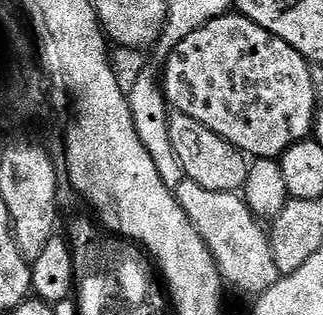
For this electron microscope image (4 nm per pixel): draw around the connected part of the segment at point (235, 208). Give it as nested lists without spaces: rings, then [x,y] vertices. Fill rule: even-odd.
[[[187,178],[174,191],[176,200],[206,242],[221,277],[227,283],[229,281],[250,296],[260,295],[277,284],[282,274],[274,262],[271,237],[265,229],[262,230],[261,223],[239,193],[206,190]]]

